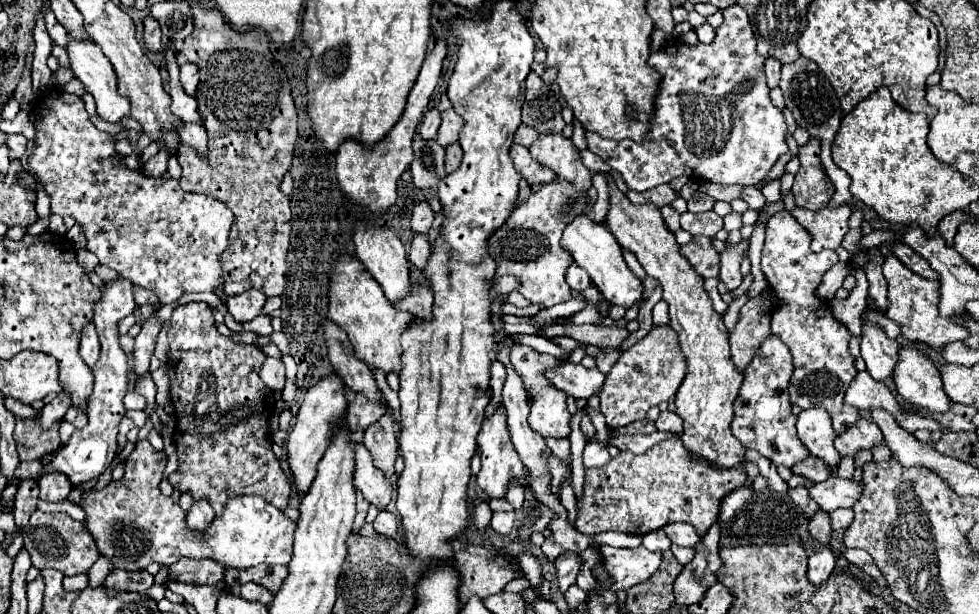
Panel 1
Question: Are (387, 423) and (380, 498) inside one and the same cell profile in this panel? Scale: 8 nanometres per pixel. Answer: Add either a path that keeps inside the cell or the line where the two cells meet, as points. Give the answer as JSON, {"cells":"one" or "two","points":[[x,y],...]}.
{"cells":"two","points":[[360,441],[366,446],[366,449],[369,450],[369,452],[371,453],[373,464],[379,470],[381,470],[383,474],[391,476]]}

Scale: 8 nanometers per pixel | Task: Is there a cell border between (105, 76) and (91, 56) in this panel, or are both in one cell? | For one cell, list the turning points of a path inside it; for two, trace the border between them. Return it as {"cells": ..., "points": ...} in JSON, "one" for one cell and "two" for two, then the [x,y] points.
{"cells":"one","points":[[102,64]]}

